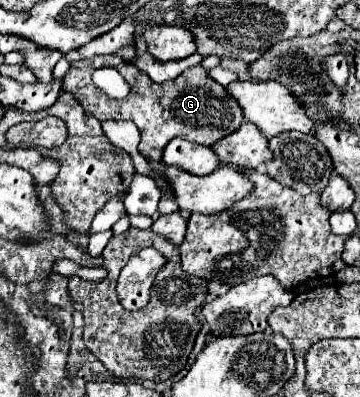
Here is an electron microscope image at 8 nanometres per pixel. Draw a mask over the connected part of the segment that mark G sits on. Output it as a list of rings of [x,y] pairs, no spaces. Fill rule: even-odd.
[[[95,56],[87,58],[81,62],[71,62],[69,72],[63,78],[63,90],[71,92],[79,104],[83,106],[87,116],[95,116],[99,122],[105,120],[131,120],[137,124],[141,132],[141,142],[139,142],[139,152],[151,160],[161,160],[163,148],[167,146],[169,140],[173,138],[183,138],[189,142],[197,142],[203,146],[213,146],[219,138],[235,132],[241,122],[243,114],[239,110],[239,104],[233,102],[233,98],[227,98],[223,94],[221,84],[211,80],[201,66],[191,66],[183,74],[179,74],[173,80],[167,80],[163,84],[153,82],[147,74],[139,72],[133,64],[127,64],[119,58],[111,56]],[[113,62],[113,64],[109,64]],[[103,66],[113,66],[125,82],[131,86],[131,92],[123,100],[109,98],[105,92],[101,92],[93,80],[91,74],[97,68]]]

